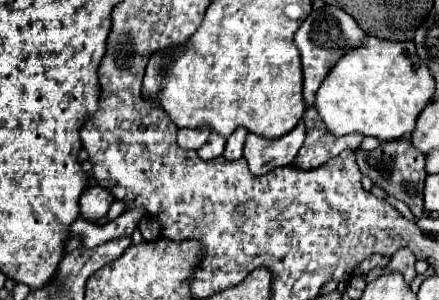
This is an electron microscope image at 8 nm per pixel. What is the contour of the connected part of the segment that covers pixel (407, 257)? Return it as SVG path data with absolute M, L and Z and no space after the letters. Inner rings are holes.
M407 248L395 252L395 256L391 258L389 266L385 266L383 270L397 270L405 276L405 282L411 284L411 280L415 278L415 254L413 252L407 252Z

